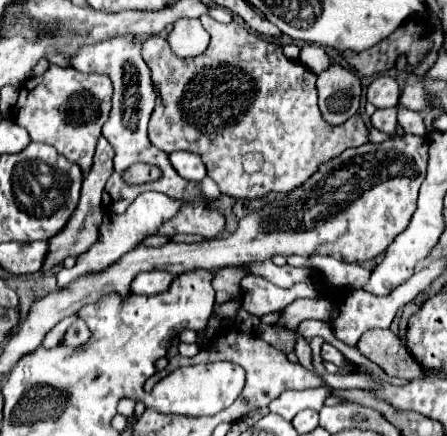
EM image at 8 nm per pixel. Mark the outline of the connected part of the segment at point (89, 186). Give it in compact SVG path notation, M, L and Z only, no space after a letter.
M101 138L99 144L97 144L93 168L83 178L83 188L81 188L81 198L79 198L77 210L73 212L73 218L69 218L69 226L65 226L65 230L61 230L61 234L57 234L57 236L53 236L49 240L49 254L47 254L43 270L49 270L49 268L61 264L67 256L83 254L85 248L89 248L89 246L93 246L93 242L97 242L99 226L101 226L101 220L103 220L101 192L103 192L103 186L105 186L107 178L111 176L111 172L113 172L113 148L111 148L111 144L105 138Z

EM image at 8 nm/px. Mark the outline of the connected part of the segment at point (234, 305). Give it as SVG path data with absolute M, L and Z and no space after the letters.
M229 302L221 305L221 306L215 306L214 311L217 315L219 315L221 318L235 318L235 312L239 310L239 306L241 306L241 302Z

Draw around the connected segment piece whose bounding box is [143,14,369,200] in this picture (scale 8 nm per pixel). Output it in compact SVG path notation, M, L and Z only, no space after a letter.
M207 14L201 16L201 24L209 32L211 42L205 54L197 58L177 58L163 36L151 36L143 42L143 58L151 68L159 98L159 108L149 122L153 146L167 154L175 150L199 154L207 166L207 176L219 184L221 194L237 200L255 200L269 192L291 192L311 178L321 162L367 142L369 130L359 114L339 126L331 126L321 118L315 90L317 76L307 66L301 68L301 62L289 60L281 44L267 42L237 22L221 24Z

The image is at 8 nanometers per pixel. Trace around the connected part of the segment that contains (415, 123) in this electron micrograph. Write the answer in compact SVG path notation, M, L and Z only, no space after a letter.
M401 108L407 112L407 120L399 120L401 128L405 132L411 132L411 134L421 134L425 136L425 124L423 124L423 116L419 112L413 112L413 110L407 110L407 108Z

